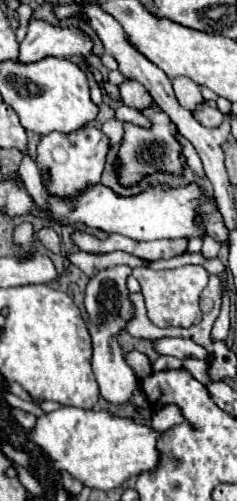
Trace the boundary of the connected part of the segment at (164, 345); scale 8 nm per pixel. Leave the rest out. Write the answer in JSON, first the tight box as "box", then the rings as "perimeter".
{"box":[155,338,207,358],"perimeter":[[[161,338],[155,342],[155,350],[159,354],[169,354],[175,358],[207,358],[207,350],[193,342],[191,338]]]}

